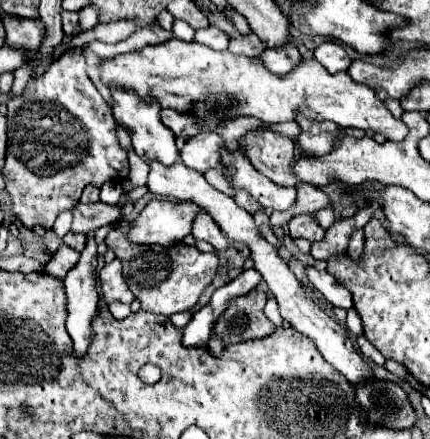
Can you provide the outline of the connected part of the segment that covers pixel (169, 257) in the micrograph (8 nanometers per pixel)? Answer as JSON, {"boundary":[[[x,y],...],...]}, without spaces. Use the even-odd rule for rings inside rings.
{"boundary":[[[127,225],[109,231],[105,243],[123,263],[123,277],[133,295],[141,301],[143,311],[159,313],[165,317],[181,311],[191,311],[203,291],[211,285],[219,267],[219,257],[215,253],[201,253],[197,247],[189,247],[185,243],[171,247],[131,243],[127,239]]]}

